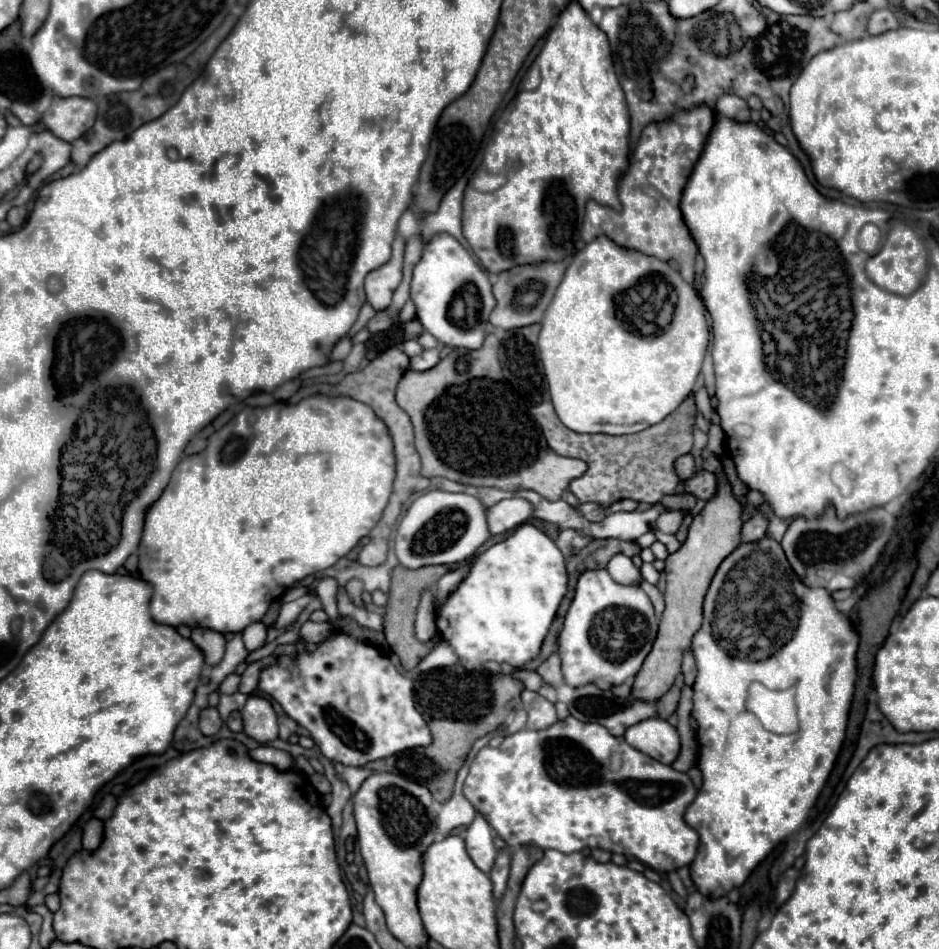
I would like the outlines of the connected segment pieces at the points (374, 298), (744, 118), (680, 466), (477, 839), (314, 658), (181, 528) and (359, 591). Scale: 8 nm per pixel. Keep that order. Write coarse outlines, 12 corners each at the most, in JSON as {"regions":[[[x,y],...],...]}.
{"regions":[[[401,236],[387,264],[365,278],[365,296],[375,310],[385,310],[401,282]],[[725,94],[717,112],[739,124],[749,122],[749,106],[743,98]],[[683,454],[675,460],[675,472],[681,482],[699,472],[695,458]],[[483,816],[467,828],[465,844],[473,864],[489,872],[497,850]],[[335,634],[259,690],[333,762],[429,746],[414,680]],[[349,396],[243,408],[149,510],[157,622],[241,632],[379,522]],[[349,580],[345,592],[355,606],[363,604],[363,582]]]}

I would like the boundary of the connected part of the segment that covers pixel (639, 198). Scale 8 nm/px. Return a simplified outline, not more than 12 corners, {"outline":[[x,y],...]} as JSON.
{"outline":[[715,112],[647,124],[617,182],[621,210],[589,200],[603,234],[693,282],[699,250],[679,202]]}

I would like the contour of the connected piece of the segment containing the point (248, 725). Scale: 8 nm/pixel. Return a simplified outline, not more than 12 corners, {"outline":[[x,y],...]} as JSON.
{"outline":[[251,694],[241,710],[245,734],[261,744],[277,738],[269,700]]}

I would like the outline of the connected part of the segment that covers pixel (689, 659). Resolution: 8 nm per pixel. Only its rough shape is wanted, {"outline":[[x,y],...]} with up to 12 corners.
{"outline":[[691,652],[683,658],[685,684],[693,686],[697,668]]}

